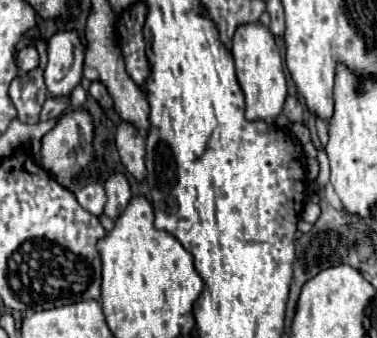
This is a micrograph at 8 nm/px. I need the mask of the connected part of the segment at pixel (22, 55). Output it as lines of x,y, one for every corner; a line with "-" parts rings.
33,45
29,47
23,47
19,53
17,53
17,65
21,71
31,71
39,65
39,53

